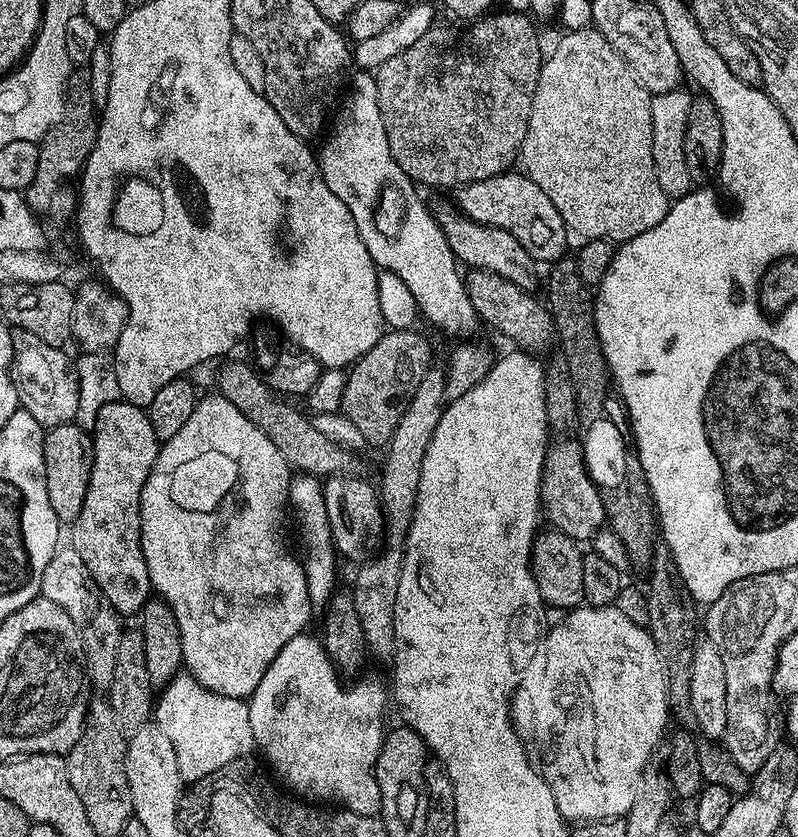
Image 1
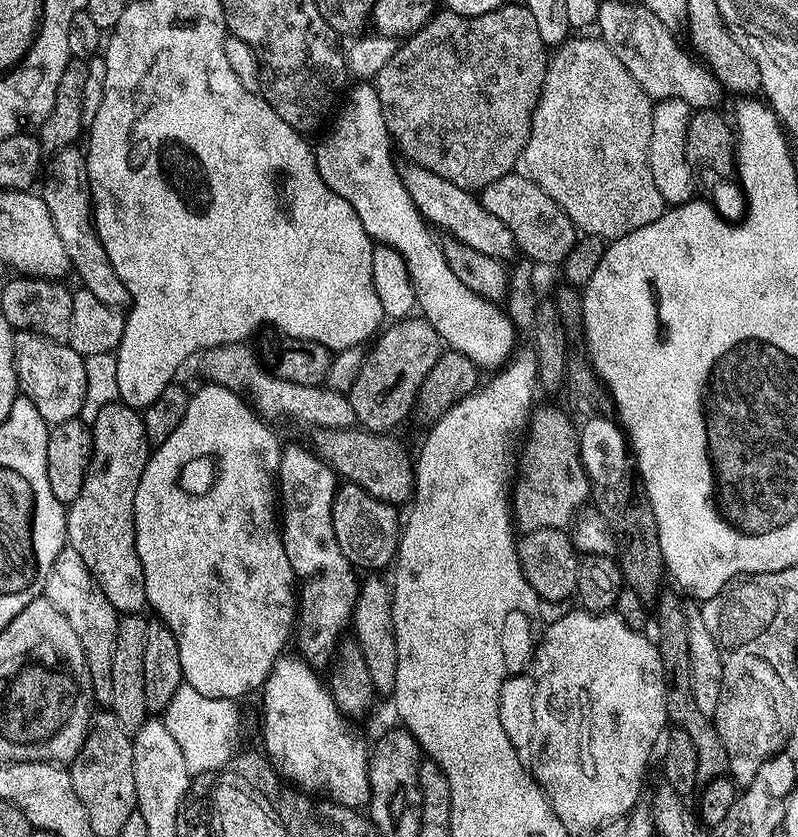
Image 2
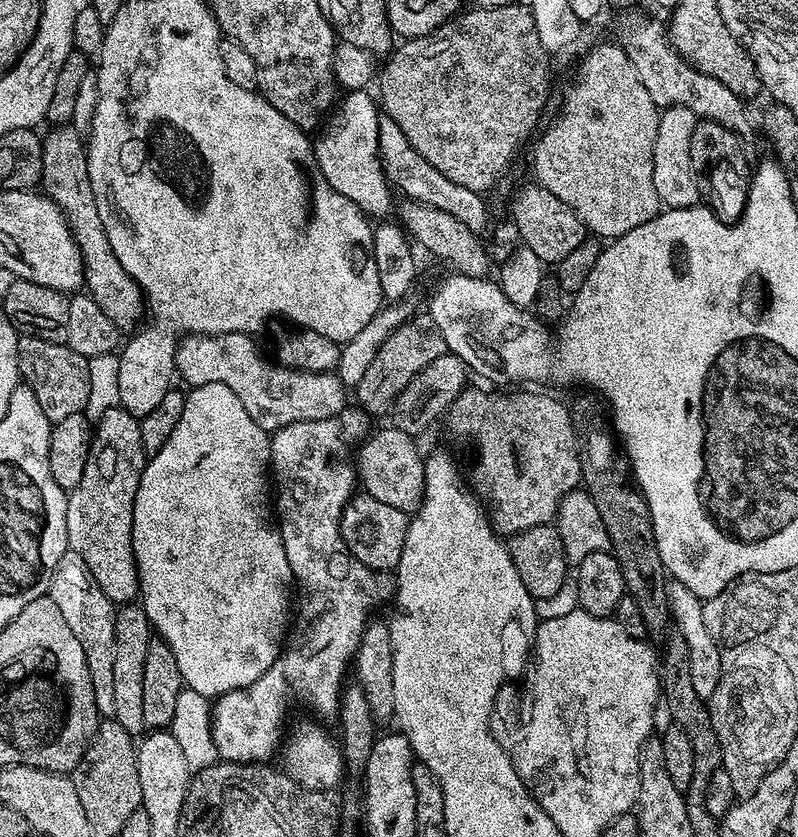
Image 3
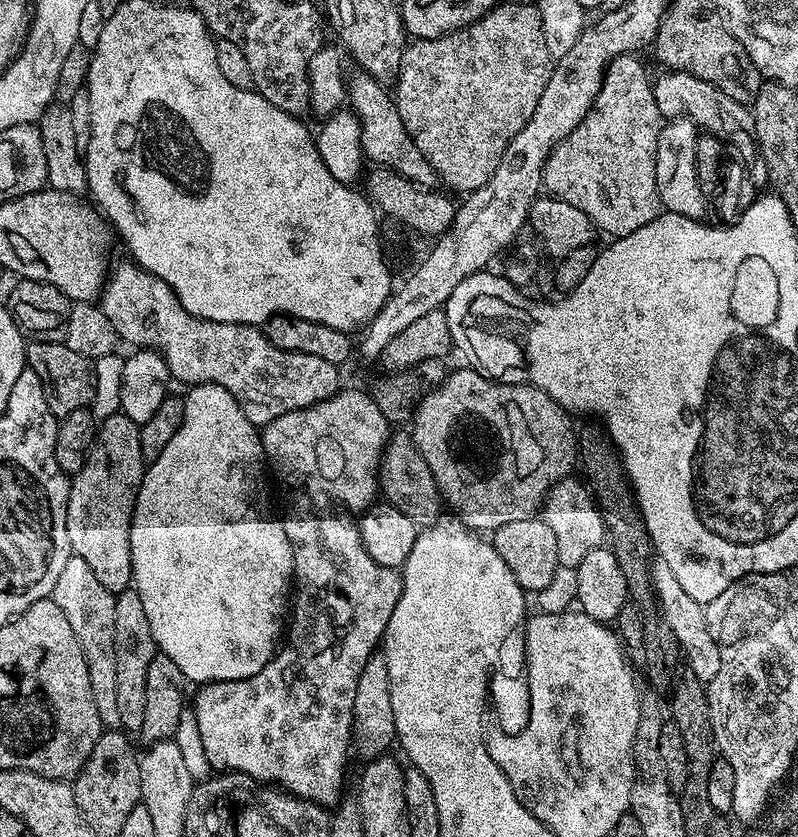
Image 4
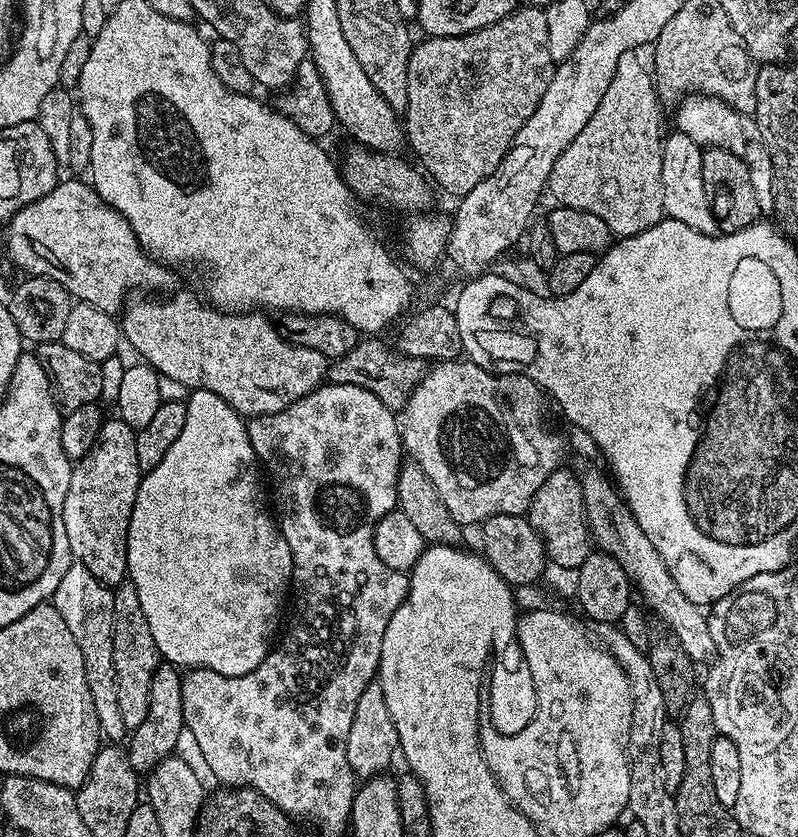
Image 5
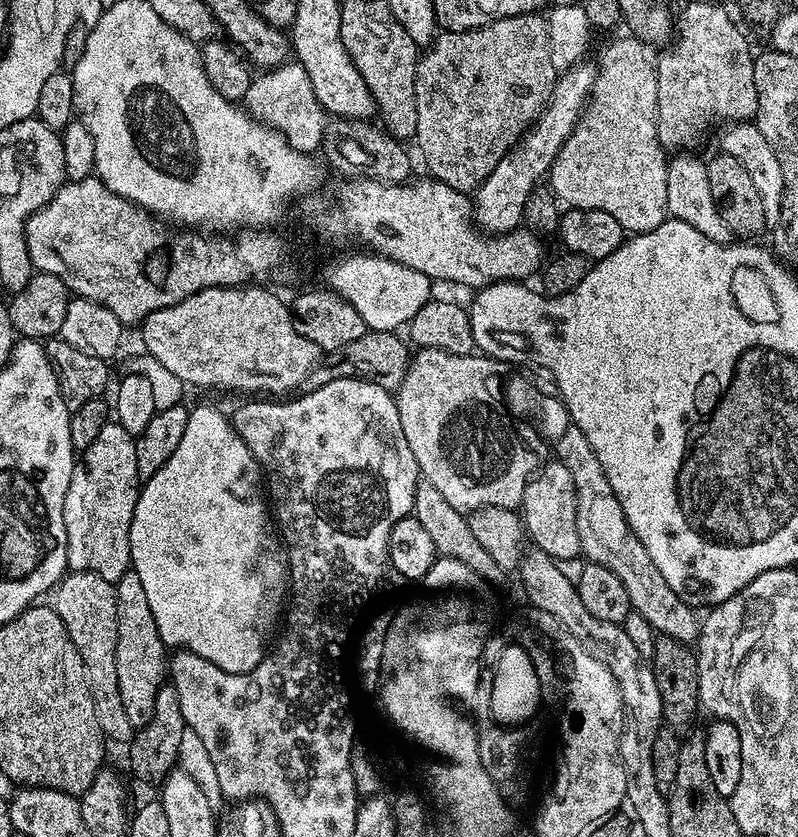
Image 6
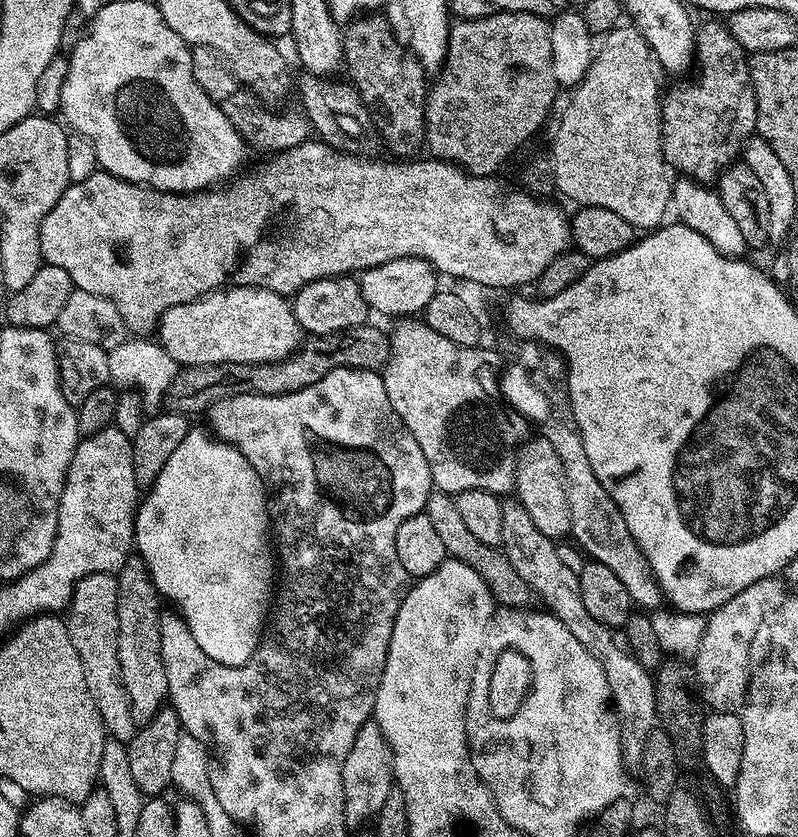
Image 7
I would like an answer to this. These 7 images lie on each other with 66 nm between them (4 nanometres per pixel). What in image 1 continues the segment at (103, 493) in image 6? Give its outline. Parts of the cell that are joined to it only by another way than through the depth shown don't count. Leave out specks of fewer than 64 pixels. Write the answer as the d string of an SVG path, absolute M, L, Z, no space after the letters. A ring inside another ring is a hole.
M123 398L98 410L90 435L94 450L90 486L86 502L82 502L82 514L71 521L70 546L86 562L90 578L94 578L117 616L135 617L153 595L146 558L140 549L140 499L162 444L154 434L154 426L150 426L147 411Z

